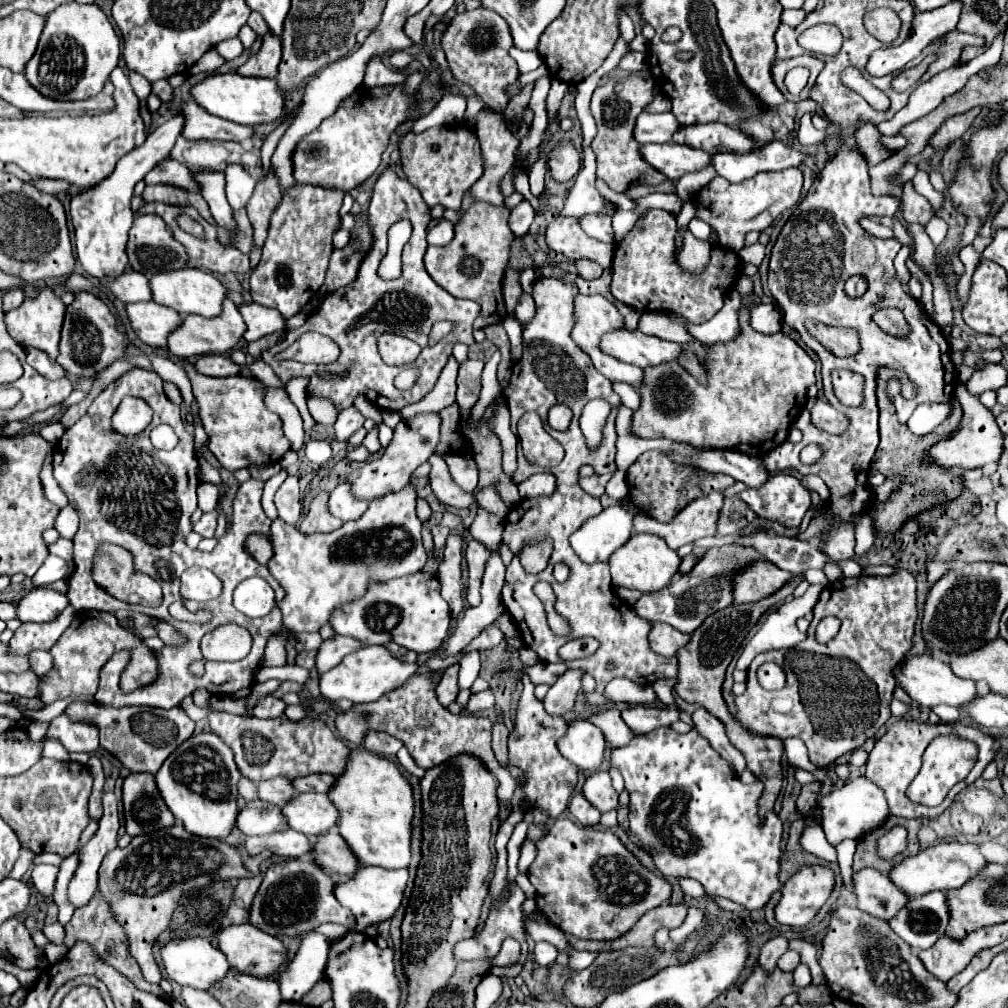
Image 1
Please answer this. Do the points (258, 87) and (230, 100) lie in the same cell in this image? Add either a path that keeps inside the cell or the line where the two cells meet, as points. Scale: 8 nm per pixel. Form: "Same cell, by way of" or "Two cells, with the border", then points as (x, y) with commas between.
Same cell, by way of (231, 101)

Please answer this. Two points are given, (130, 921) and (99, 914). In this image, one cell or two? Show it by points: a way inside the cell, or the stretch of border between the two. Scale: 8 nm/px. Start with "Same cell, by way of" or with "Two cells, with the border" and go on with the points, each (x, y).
Two cells, with the border (98, 891), (107, 901), (113, 918), (121, 925), (123, 932), (125, 932), (130, 955), (141, 967), (145, 980), (158, 984)

